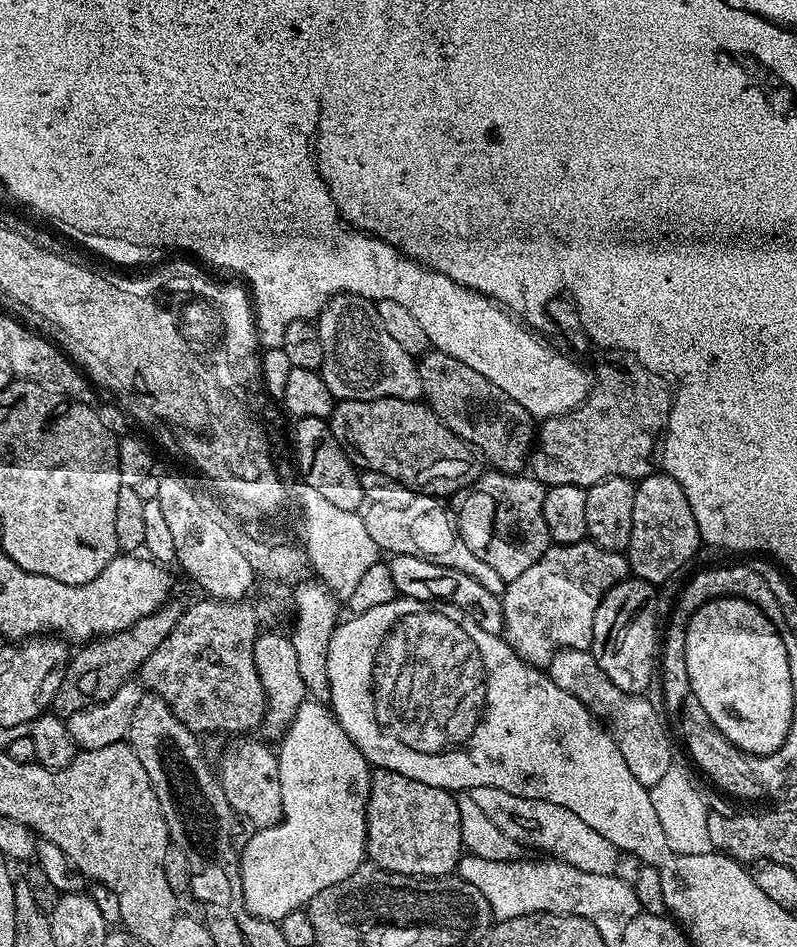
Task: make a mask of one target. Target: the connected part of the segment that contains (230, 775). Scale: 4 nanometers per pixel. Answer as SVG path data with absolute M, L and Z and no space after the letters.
M244 738L224 756L224 769L219 769L222 794L230 802L237 817L245 816L259 830L274 826L284 816L282 810L282 782L278 778L278 755L264 744Z

